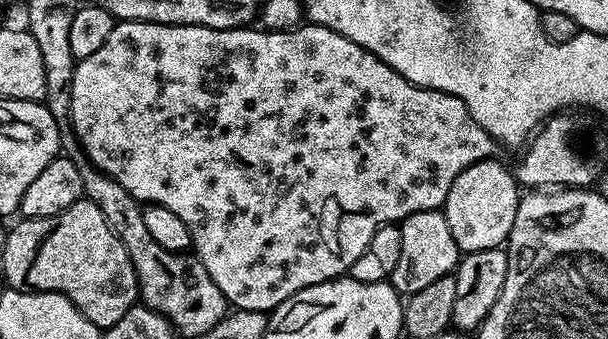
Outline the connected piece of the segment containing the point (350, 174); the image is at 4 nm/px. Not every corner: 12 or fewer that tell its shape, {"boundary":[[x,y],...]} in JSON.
{"boundary":[[309,22],[115,23],[99,172],[273,313],[495,155]]}

